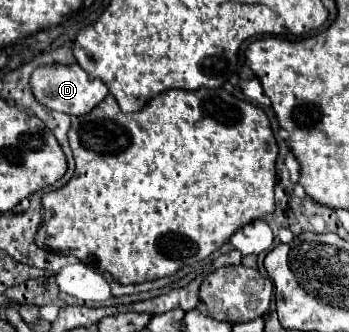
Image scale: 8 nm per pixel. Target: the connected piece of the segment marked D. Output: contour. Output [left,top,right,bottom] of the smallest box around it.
[31,65,109,115]

